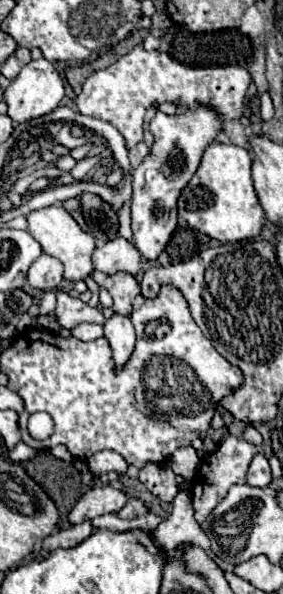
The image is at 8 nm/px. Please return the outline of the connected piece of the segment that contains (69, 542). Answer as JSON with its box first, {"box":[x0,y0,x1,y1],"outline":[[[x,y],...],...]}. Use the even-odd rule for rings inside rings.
{"box":[41,521,93,555],"outline":[[[85,521],[85,523],[81,523],[81,525],[73,525],[73,527],[69,527],[69,529],[65,529],[65,531],[59,531],[59,533],[55,533],[55,535],[45,537],[41,549],[43,549],[45,555],[51,553],[51,551],[55,551],[55,549],[61,549],[61,547],[63,547],[63,549],[69,549],[69,547],[79,545],[79,543],[81,543],[83,539],[87,539],[91,533],[93,533],[93,527],[91,527],[89,521]]]}

